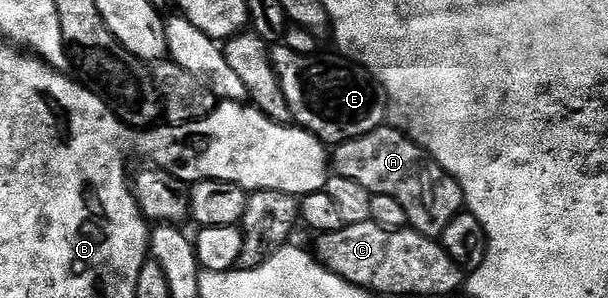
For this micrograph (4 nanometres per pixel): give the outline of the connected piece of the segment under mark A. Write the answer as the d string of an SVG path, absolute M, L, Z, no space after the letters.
M382 126L336 145L331 152L331 168L336 175L359 182L374 196L395 198L407 214L407 225L419 234L440 238L443 230L466 207L461 184L450 176L422 145L409 139L400 127Z

